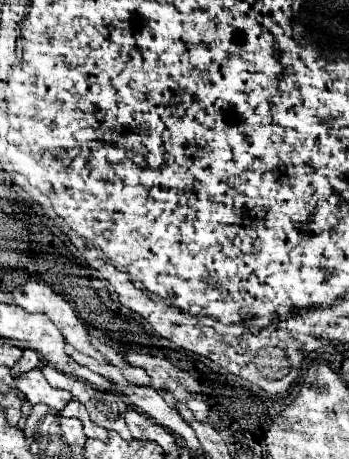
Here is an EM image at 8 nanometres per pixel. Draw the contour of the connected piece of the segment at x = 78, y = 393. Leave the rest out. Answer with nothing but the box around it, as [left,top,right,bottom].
[42,366,134,440]

